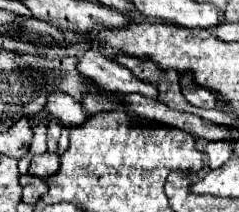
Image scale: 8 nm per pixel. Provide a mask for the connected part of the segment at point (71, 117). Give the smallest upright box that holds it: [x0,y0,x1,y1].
[45,91,87,125]

